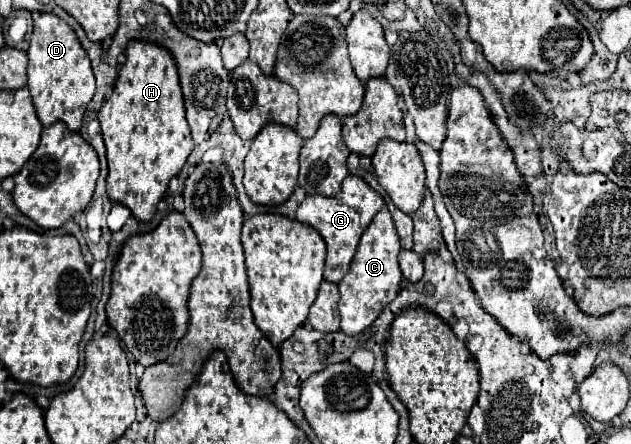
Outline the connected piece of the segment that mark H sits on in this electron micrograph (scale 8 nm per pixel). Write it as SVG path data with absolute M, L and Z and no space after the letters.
M139 39L127 45L125 63L119 69L113 95L99 111L99 123L107 147L109 197L127 205L135 219L151 221L171 177L181 171L193 151L183 91L179 87L179 73L175 71L171 51L155 47L155 43L139 43Z

